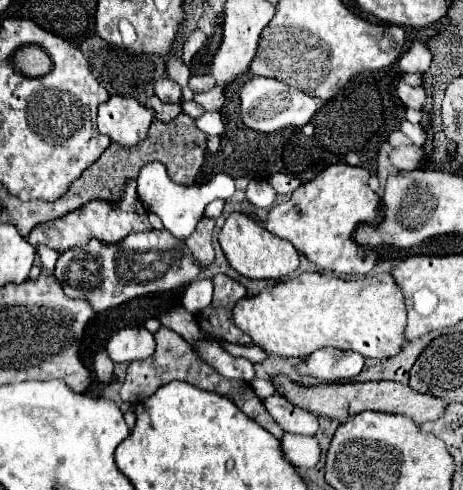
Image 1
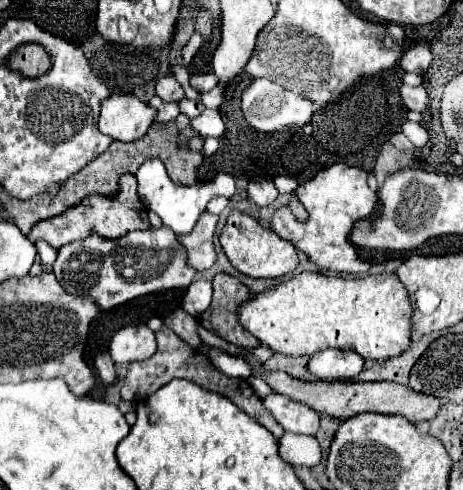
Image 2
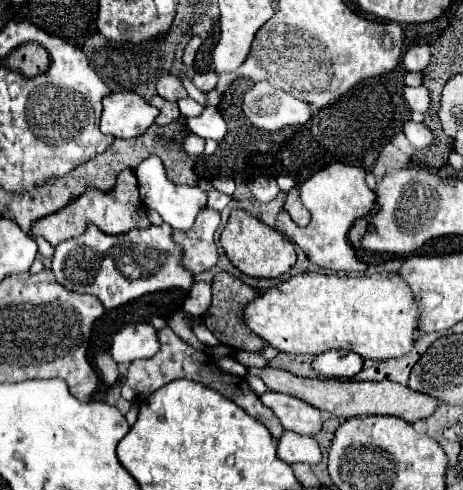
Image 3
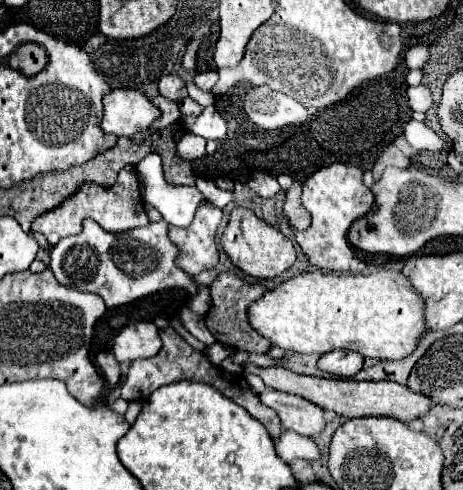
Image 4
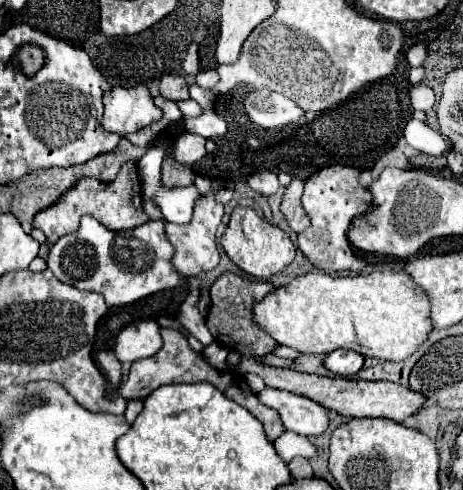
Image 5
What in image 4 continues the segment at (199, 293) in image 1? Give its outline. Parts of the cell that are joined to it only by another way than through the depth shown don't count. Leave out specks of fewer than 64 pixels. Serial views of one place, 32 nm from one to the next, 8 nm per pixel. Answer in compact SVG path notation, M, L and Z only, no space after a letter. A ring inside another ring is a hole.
M200 286L200 288L198 288L198 294L192 298L190 308L192 308L194 312L202 314L202 316L208 312L208 308L210 308L210 290L208 290L208 286Z

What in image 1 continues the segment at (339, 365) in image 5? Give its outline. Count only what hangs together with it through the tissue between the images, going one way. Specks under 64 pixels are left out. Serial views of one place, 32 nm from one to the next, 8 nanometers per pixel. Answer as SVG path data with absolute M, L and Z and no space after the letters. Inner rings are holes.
M322 348L312 352L300 366L300 374L314 376L322 384L350 382L364 368L364 358L356 352Z

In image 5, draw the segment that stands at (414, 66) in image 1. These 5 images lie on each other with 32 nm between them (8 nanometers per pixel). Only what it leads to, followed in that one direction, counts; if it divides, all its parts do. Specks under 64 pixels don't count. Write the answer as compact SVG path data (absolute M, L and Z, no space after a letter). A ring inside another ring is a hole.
M414 44L408 52L406 52L408 64L410 66L422 66L424 58L426 58L426 46L424 44Z

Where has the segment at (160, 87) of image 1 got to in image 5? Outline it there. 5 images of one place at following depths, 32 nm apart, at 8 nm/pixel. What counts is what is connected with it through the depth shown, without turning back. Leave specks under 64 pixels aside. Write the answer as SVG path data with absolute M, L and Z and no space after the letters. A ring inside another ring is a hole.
M168 74L162 78L160 82L160 94L168 100L174 100L174 102L180 102L180 100L188 100L190 94L188 94L188 84L186 84L186 78L180 76L180 74Z

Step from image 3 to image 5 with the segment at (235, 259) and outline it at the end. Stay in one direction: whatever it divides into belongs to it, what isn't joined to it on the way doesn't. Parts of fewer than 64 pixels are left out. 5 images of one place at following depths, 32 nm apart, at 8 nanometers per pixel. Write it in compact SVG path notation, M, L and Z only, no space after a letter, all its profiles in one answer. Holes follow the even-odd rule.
M236 206L232 210L230 224L224 236L220 238L220 244L224 252L228 254L228 258L238 268L242 268L246 274L260 278L260 280L268 280L276 272L284 270L294 260L294 254L296 254L296 248L286 232L282 232L278 226L260 218L252 208L244 208L244 206Z

